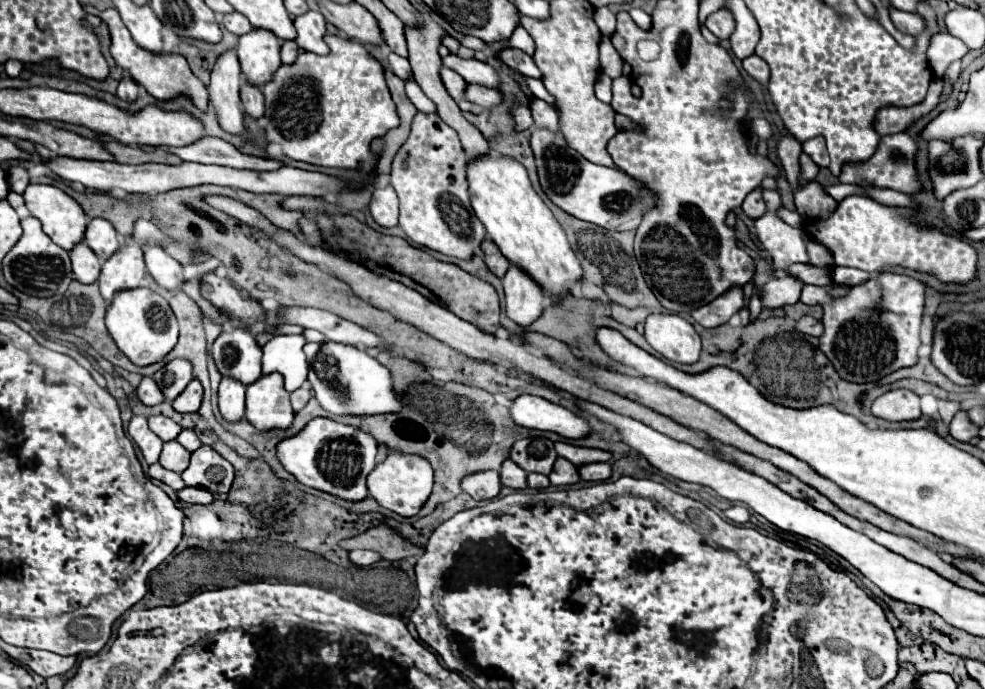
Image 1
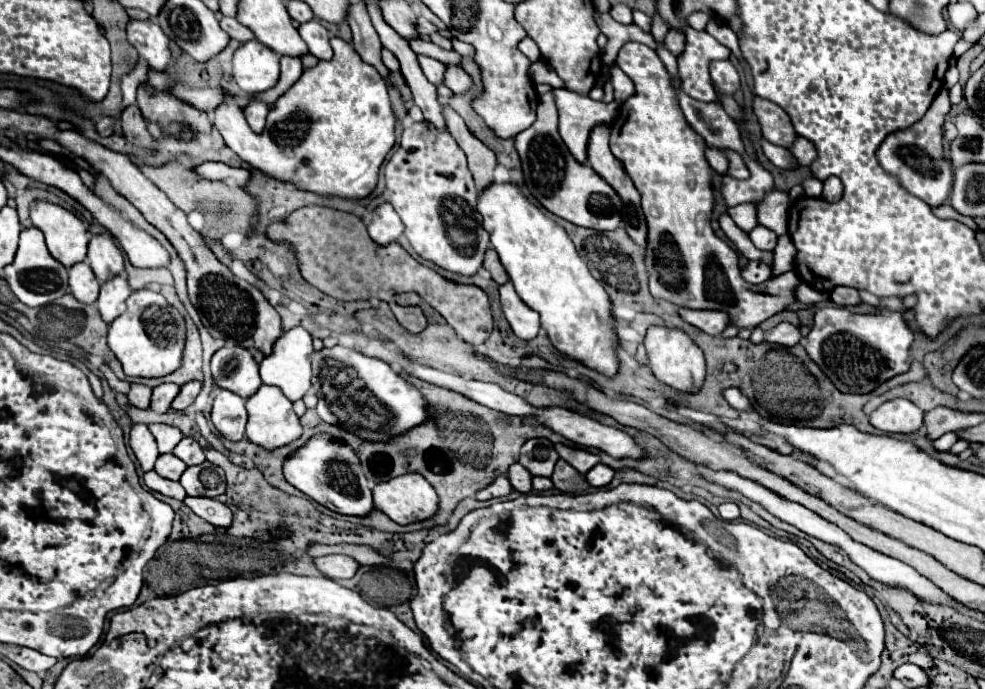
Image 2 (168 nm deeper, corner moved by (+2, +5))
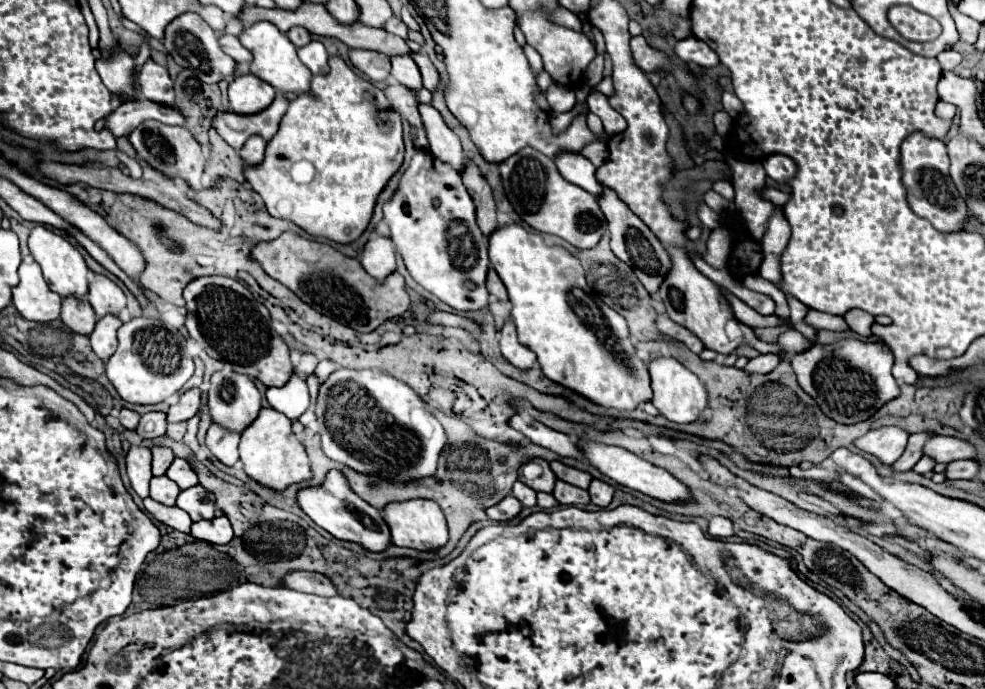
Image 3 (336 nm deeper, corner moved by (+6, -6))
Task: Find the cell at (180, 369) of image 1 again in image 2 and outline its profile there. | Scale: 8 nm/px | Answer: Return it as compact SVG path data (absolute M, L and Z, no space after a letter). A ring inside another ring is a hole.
M163 383L159 387L153 389L153 397L151 397L151 409L155 413L167 413L169 407L171 407L171 401L173 397L179 393L179 385L173 385L173 383Z

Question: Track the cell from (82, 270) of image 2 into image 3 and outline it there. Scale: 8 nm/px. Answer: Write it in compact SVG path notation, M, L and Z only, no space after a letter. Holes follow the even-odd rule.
M75 296L63 298L63 308L61 308L61 320L65 326L69 326L73 332L79 334L91 334L97 322L97 316L93 312L93 306L87 300L79 300Z

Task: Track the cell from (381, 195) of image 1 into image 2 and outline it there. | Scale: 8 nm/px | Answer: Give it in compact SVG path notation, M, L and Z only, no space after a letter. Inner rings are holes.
M383 203L381 207L377 207L373 211L373 217L371 217L371 223L367 229L369 229L369 237L377 245L385 247L399 239L399 235L403 233L403 223L397 217L397 213L393 211L393 207L389 203Z

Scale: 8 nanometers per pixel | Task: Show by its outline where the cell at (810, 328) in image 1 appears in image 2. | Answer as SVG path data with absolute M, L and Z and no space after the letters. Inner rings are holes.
M779 323L767 333L765 341L771 345L779 345L779 347L793 347L801 341L801 333L799 333L799 327L791 323Z

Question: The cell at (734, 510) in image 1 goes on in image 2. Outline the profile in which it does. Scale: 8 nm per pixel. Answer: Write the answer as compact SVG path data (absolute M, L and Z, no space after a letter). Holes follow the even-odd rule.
M723 503L723 505L719 505L719 515L725 521L735 521L735 519L739 519L739 507L735 503Z

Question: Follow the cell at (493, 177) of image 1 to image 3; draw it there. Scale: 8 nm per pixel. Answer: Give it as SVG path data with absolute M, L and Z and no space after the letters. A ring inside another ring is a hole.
M503 224L489 236L489 260L509 292L513 304L511 318L517 326L519 340L537 354L541 370L549 380L559 382L601 406L633 410L641 402L651 400L651 388L647 366L635 356L625 318L601 302L597 292L591 292L579 260L565 248L551 246L549 236L525 230L521 224Z

